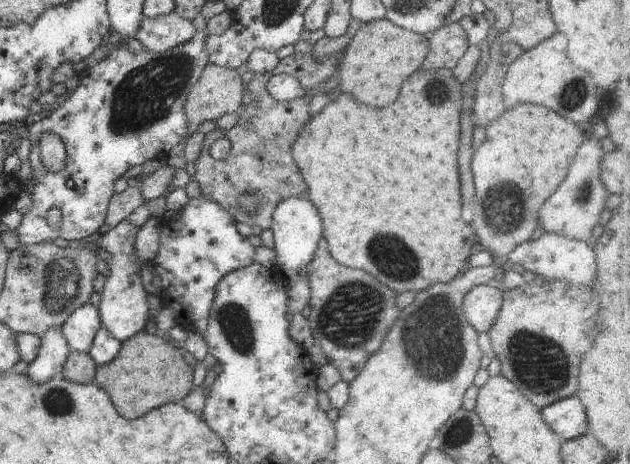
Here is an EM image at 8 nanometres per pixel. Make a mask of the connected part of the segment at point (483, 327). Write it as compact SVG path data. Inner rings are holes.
M481 285L464 296L462 313L476 333L486 334L498 318L501 305L502 292L494 286Z

